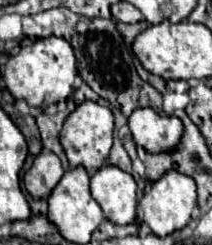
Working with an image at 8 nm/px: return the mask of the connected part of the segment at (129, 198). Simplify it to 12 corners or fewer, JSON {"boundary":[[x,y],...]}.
{"boundary":[[116,165],[90,179],[108,221],[136,219],[136,181]]}

